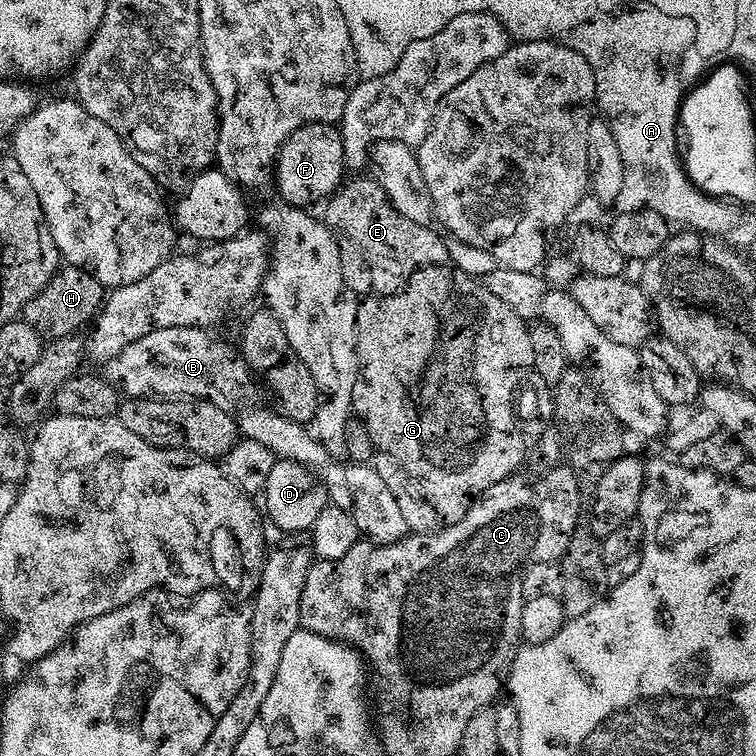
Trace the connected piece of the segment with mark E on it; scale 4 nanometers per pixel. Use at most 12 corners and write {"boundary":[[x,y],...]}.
{"boundary":[[375,178],[323,205],[352,292],[385,296],[449,263],[435,227],[398,214]]}

